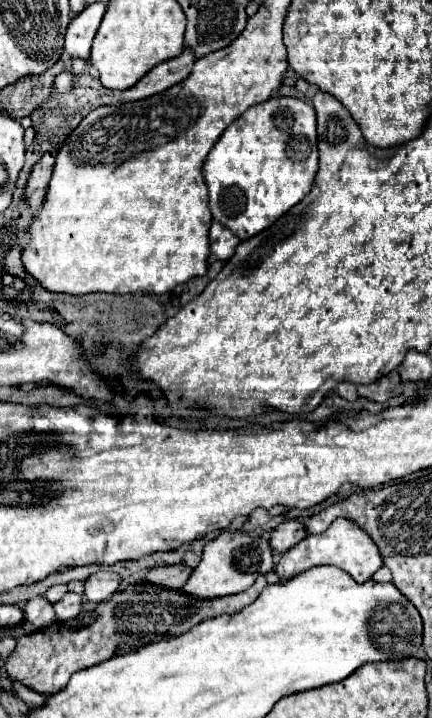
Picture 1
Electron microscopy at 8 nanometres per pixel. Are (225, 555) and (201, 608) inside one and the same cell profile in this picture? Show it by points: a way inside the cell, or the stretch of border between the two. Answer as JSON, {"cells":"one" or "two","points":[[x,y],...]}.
{"cells":"two","points":[[181,590],[196,597],[213,598],[216,600],[220,597],[247,591],[254,585],[260,575],[266,575],[266,573],[274,570]]}

